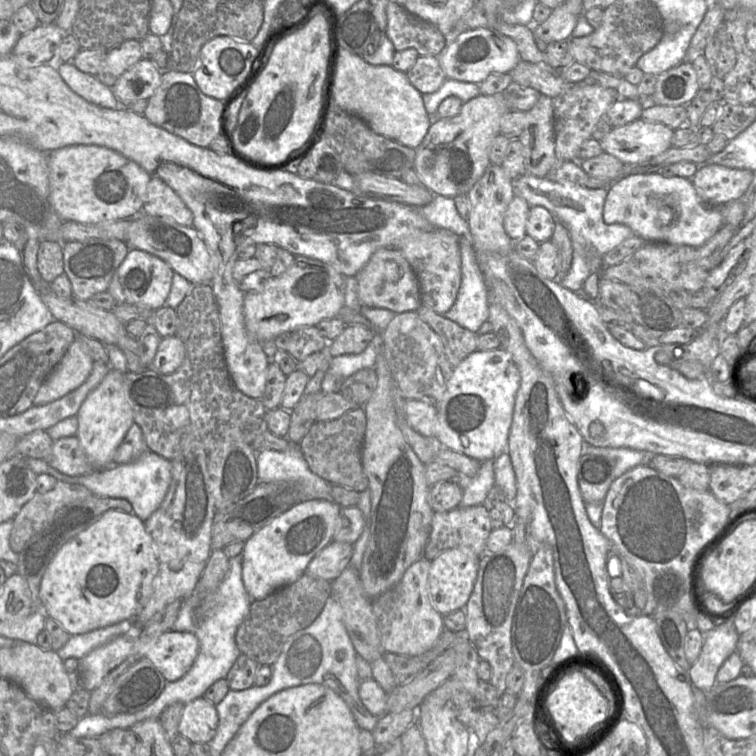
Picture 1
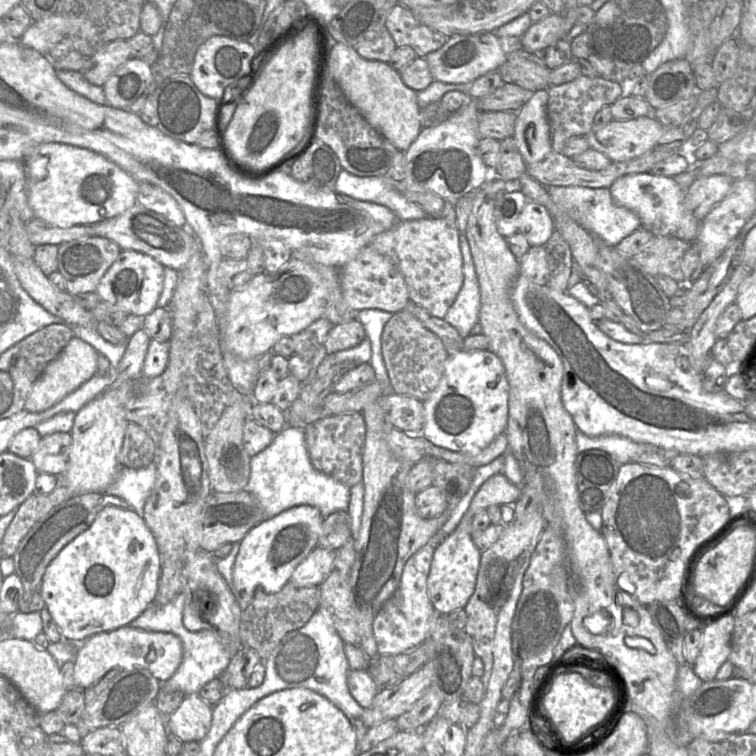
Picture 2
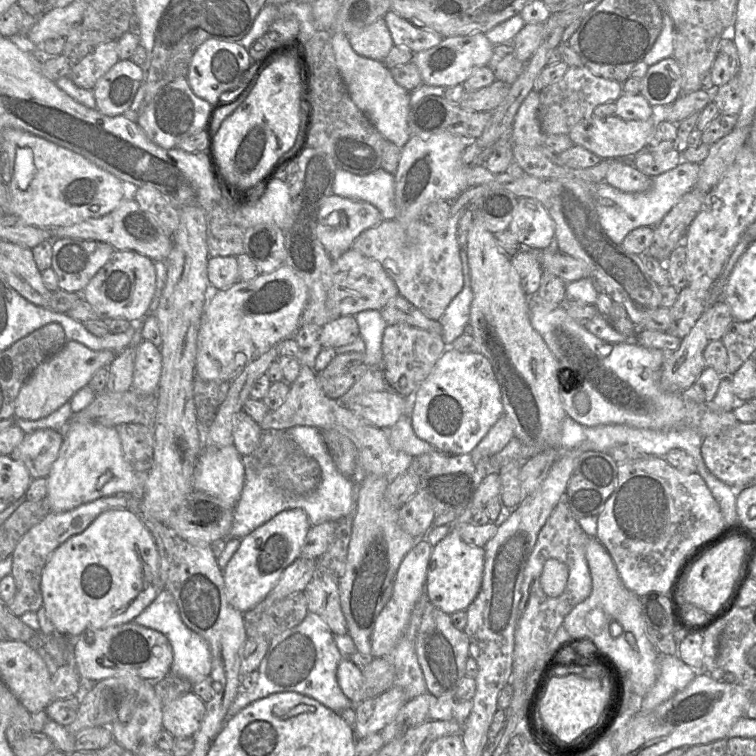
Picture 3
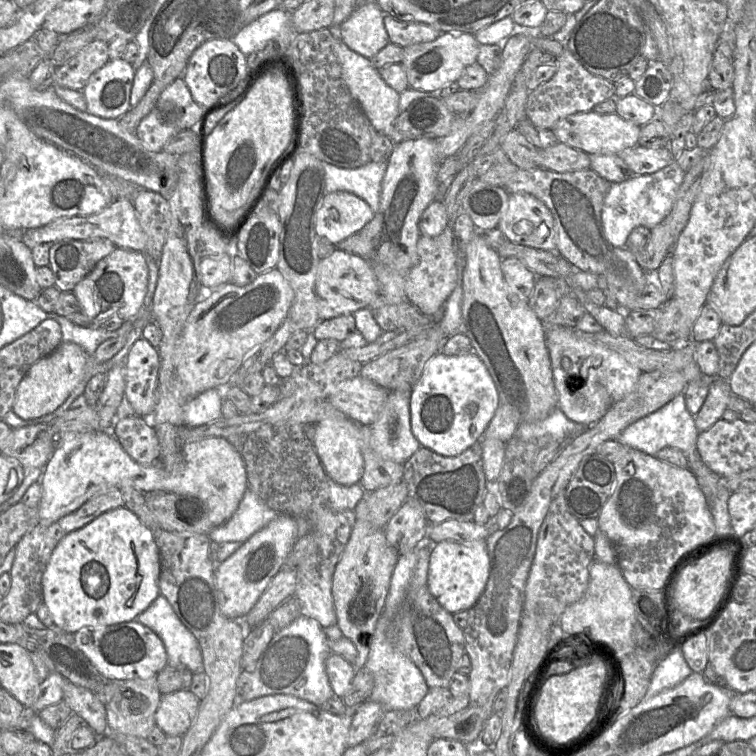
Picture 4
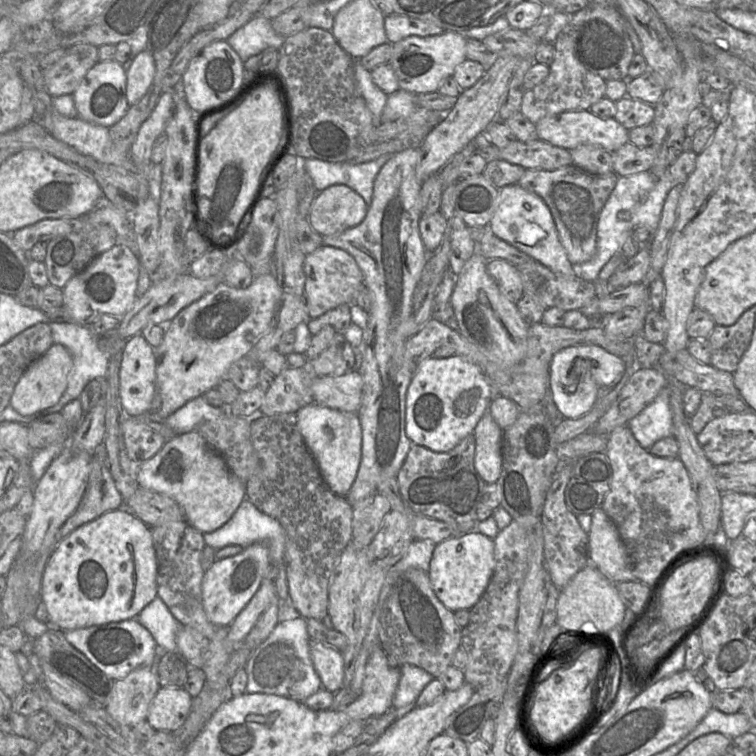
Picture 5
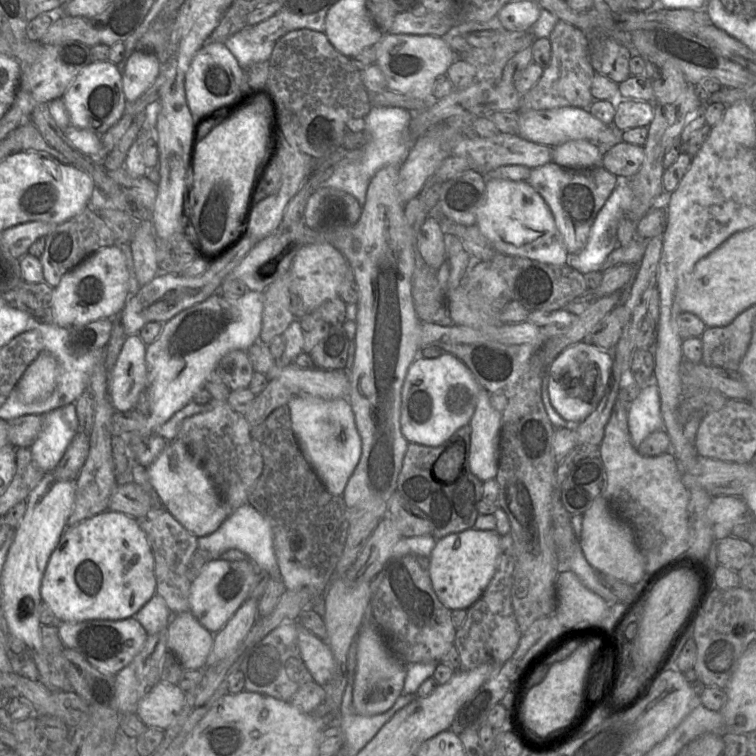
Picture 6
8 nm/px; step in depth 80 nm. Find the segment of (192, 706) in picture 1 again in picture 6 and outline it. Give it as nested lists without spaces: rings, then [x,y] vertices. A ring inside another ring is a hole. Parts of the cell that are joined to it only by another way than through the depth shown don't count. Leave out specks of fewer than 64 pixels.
[[[159,681],[139,702],[137,716],[147,727],[168,729],[178,718],[186,693],[165,681]]]

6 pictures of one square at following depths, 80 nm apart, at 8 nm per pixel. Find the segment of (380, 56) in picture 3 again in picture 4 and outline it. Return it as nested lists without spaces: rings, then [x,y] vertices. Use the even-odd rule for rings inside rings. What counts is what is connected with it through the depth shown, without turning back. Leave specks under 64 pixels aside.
[[[375,1],[366,2],[334,32],[352,51],[371,59],[390,43],[384,14]]]

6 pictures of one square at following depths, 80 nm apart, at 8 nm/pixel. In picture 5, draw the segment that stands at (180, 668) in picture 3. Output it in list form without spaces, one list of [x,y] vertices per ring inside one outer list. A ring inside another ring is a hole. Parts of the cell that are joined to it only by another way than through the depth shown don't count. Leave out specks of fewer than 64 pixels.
[[[156,596],[137,620],[152,634],[161,651],[177,652],[176,636],[181,625],[161,597]]]

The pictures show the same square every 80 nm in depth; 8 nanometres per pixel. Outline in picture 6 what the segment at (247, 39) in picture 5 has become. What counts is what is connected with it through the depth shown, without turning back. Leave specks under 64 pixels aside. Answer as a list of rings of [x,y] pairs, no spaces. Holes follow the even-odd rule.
[[[244,30],[235,33],[224,41],[239,66],[246,69],[255,63],[268,61],[276,42],[250,43],[244,37]]]

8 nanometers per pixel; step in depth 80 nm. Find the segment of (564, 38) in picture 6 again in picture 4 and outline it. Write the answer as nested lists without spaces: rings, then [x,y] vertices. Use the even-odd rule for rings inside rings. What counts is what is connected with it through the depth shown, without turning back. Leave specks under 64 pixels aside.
[[[567,47],[557,58],[556,64],[555,75],[528,94],[526,119],[538,128],[552,130],[561,119],[571,114],[592,111],[597,104],[615,98],[615,85],[586,70]]]

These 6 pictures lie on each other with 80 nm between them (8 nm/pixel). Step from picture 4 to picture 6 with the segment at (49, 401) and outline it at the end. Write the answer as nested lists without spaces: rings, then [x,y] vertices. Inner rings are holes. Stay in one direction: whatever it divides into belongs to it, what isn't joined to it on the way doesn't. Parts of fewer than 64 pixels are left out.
[[[43,351],[28,366],[17,384],[20,399],[28,404],[45,399],[53,392],[59,373],[58,361]]]

